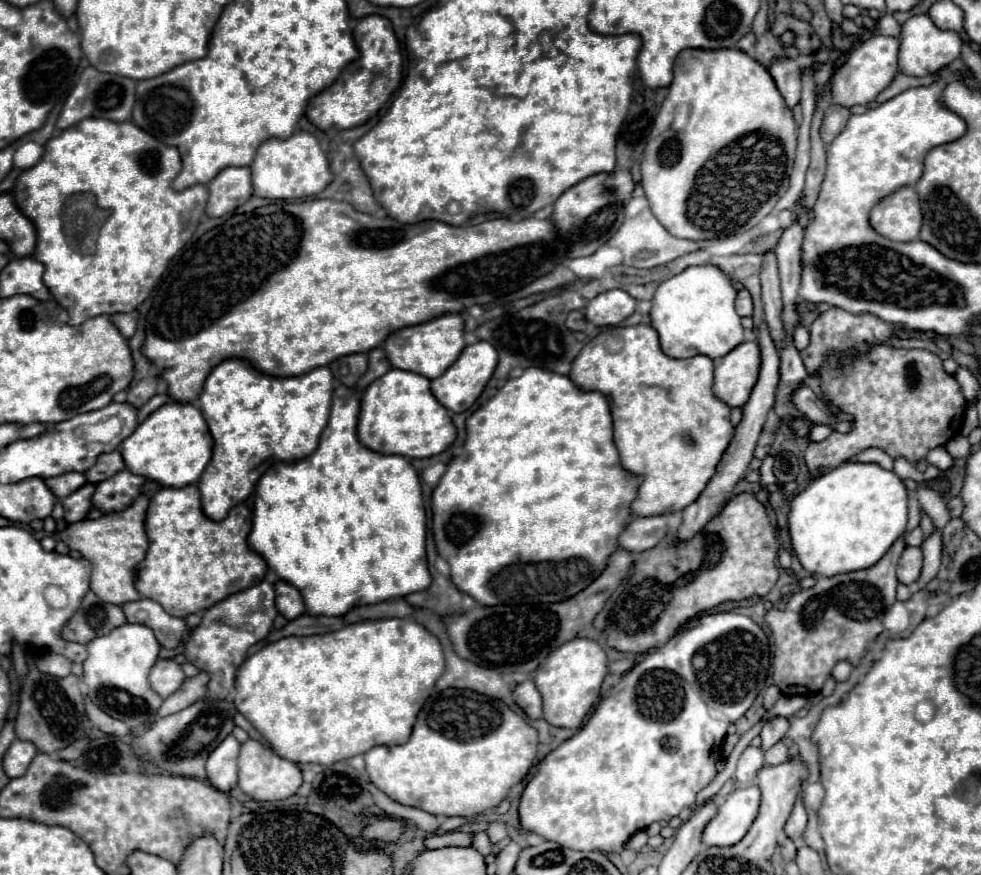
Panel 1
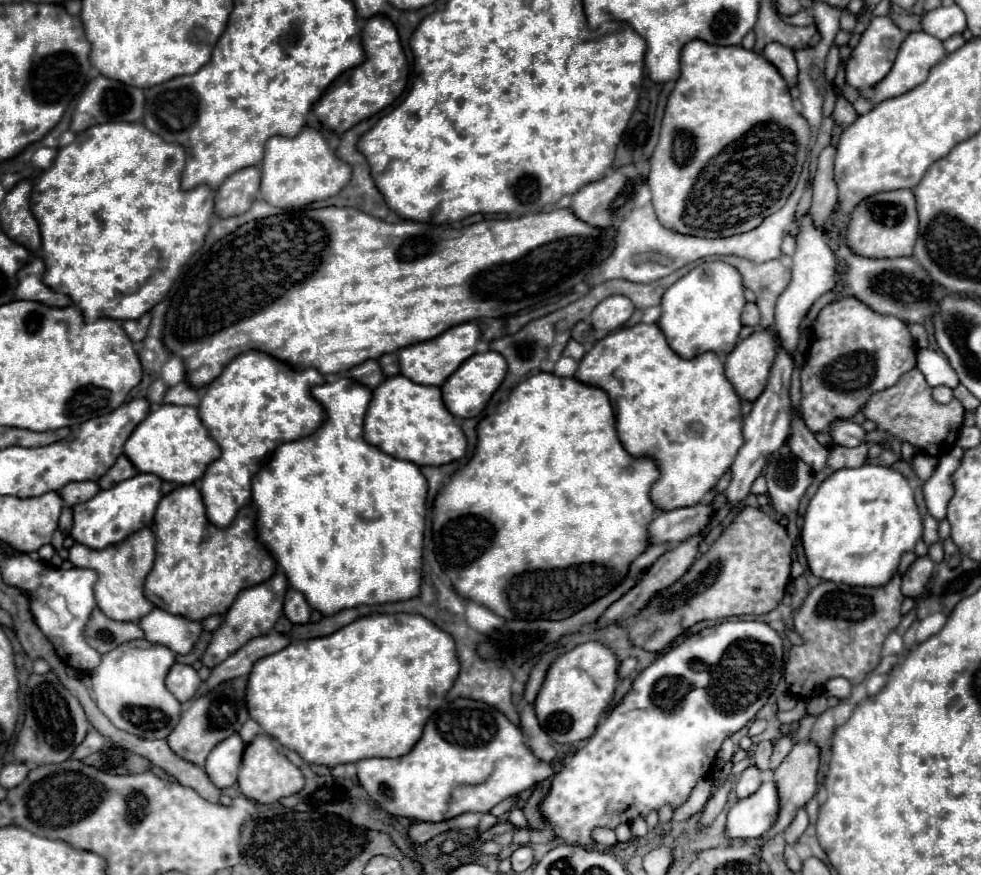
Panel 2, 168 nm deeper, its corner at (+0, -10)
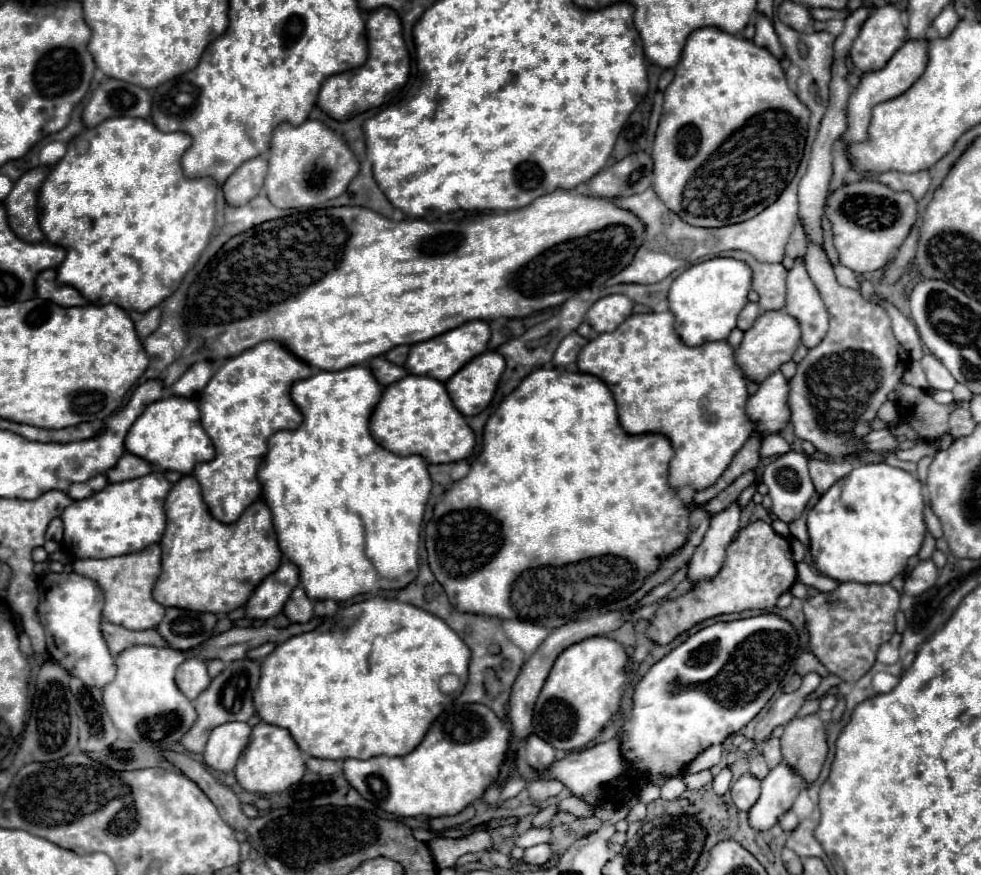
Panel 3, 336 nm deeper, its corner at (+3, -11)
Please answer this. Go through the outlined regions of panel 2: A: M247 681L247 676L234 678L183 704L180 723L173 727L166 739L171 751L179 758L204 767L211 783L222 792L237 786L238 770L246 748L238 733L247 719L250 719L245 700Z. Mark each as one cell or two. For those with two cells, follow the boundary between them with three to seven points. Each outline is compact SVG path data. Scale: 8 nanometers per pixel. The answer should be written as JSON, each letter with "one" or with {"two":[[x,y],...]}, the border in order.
{"A":{"two":[[237,733],[233,732],[223,739],[208,754],[204,767]]}}

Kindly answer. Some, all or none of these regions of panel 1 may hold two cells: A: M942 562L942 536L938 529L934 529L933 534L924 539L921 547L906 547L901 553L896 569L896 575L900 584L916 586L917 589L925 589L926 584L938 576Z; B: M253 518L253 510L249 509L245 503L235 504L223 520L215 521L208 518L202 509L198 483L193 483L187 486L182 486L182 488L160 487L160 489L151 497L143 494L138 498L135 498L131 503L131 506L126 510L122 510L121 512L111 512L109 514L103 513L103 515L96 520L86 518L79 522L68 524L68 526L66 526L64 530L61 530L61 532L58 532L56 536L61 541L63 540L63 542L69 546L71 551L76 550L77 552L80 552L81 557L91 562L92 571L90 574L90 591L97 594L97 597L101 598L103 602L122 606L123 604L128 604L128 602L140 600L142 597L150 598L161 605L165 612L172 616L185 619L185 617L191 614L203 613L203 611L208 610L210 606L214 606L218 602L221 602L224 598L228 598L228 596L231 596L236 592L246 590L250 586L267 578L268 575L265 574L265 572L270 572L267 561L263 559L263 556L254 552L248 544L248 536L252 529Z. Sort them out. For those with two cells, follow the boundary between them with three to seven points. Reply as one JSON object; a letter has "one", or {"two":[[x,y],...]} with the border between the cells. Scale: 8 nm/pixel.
{"A":{"two":[[921,547],[922,565],[914,583],[915,585]]},"B":{"two":[[150,497],[144,517],[148,547],[144,558],[134,571],[134,587],[141,597]]}}

